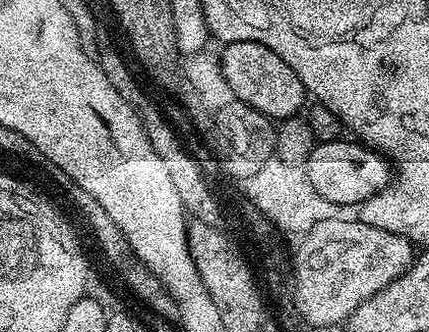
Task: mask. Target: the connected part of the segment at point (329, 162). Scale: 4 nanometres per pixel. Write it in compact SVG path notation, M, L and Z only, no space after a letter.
M340 139L318 142L305 164L307 178L313 191L317 191L317 195L321 195L321 199L325 199L332 207L358 207L382 189L386 189L393 180L393 166L382 153L367 148L358 140L347 140L351 141Z

